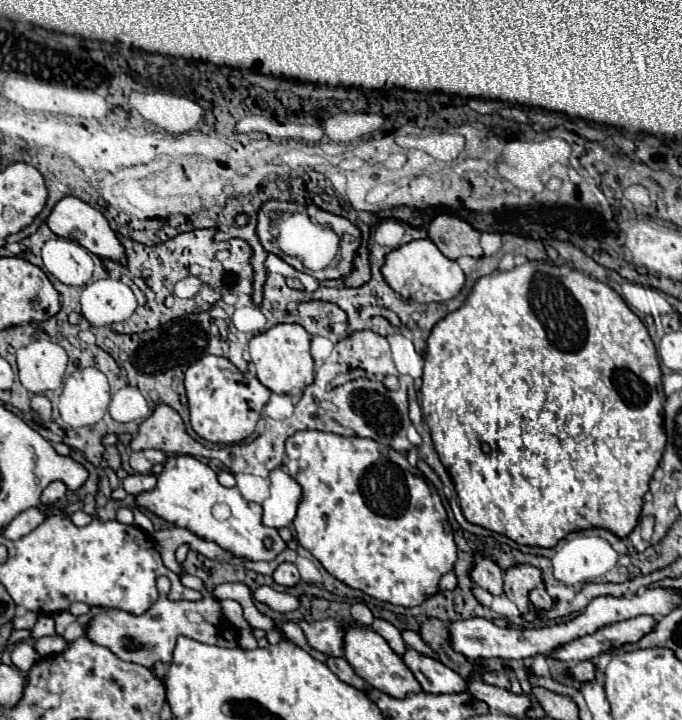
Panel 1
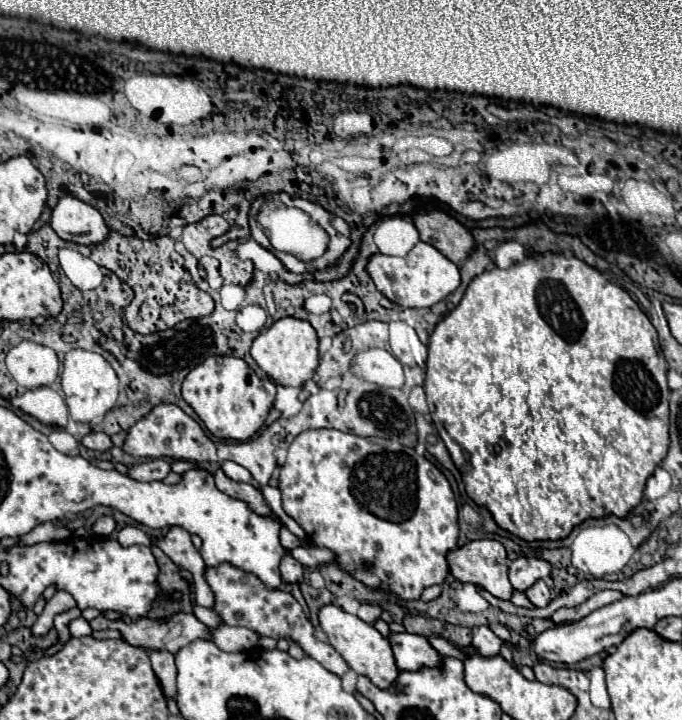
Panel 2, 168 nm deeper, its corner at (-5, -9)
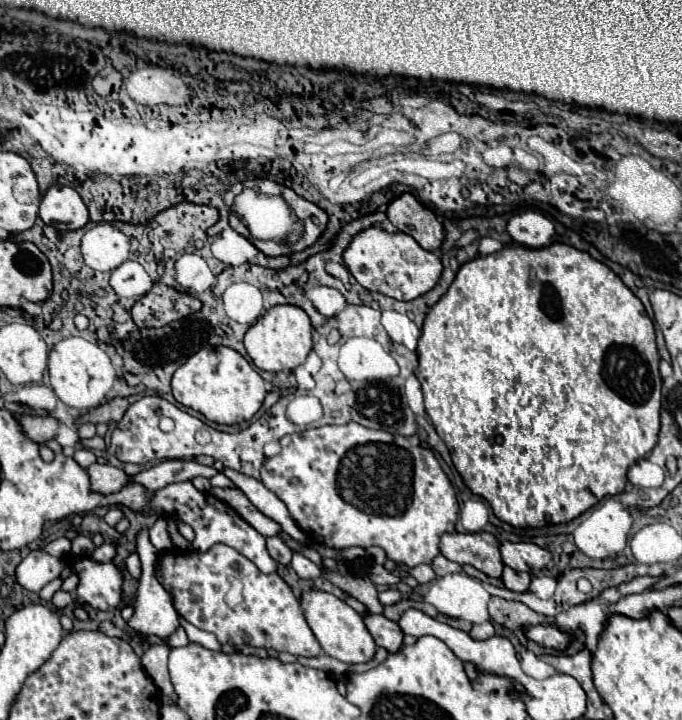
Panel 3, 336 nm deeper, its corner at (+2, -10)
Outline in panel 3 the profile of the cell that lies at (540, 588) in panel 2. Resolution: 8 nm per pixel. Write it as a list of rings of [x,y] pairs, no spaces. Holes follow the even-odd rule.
[[[504,566],[504,572],[502,572],[500,580],[504,582],[504,586],[506,586],[508,590],[526,592],[526,590],[528,590],[528,584],[530,584],[530,574],[528,574],[528,572],[516,572],[516,570],[512,570],[510,566]]]

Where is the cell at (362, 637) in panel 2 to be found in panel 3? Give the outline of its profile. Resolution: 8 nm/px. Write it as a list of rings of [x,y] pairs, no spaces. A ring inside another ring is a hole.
[[[308,590],[300,598],[300,608],[304,612],[304,618],[310,626],[310,630],[314,632],[316,640],[320,642],[322,650],[328,656],[342,660],[346,664],[362,664],[362,662],[372,660],[372,656],[376,652],[374,638],[368,634],[368,628],[364,626],[362,616],[354,608],[350,608],[344,600],[336,598],[330,592],[324,592],[324,590]]]

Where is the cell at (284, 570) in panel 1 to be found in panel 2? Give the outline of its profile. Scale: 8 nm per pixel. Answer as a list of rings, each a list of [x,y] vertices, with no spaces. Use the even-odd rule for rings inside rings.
[[[291,555],[281,561],[281,577],[285,583],[301,583],[303,581],[303,565],[295,561]]]

